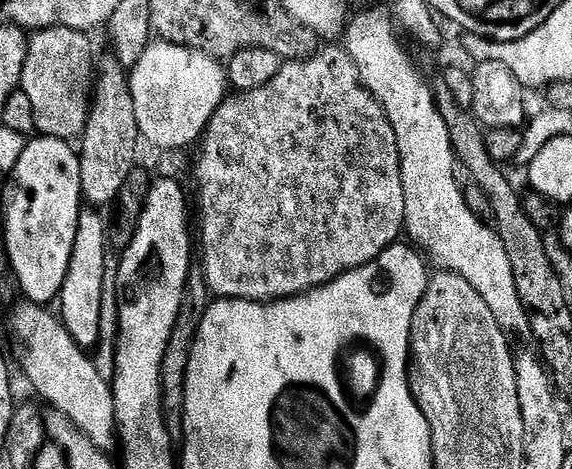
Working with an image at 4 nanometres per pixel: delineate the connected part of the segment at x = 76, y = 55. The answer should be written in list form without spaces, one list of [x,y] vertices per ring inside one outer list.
[[[54,28],[37,32],[28,42],[22,97],[24,93],[32,108],[32,121],[39,136],[72,143],[88,127],[90,98],[94,93],[94,61],[92,65],[84,41],[73,29]]]

